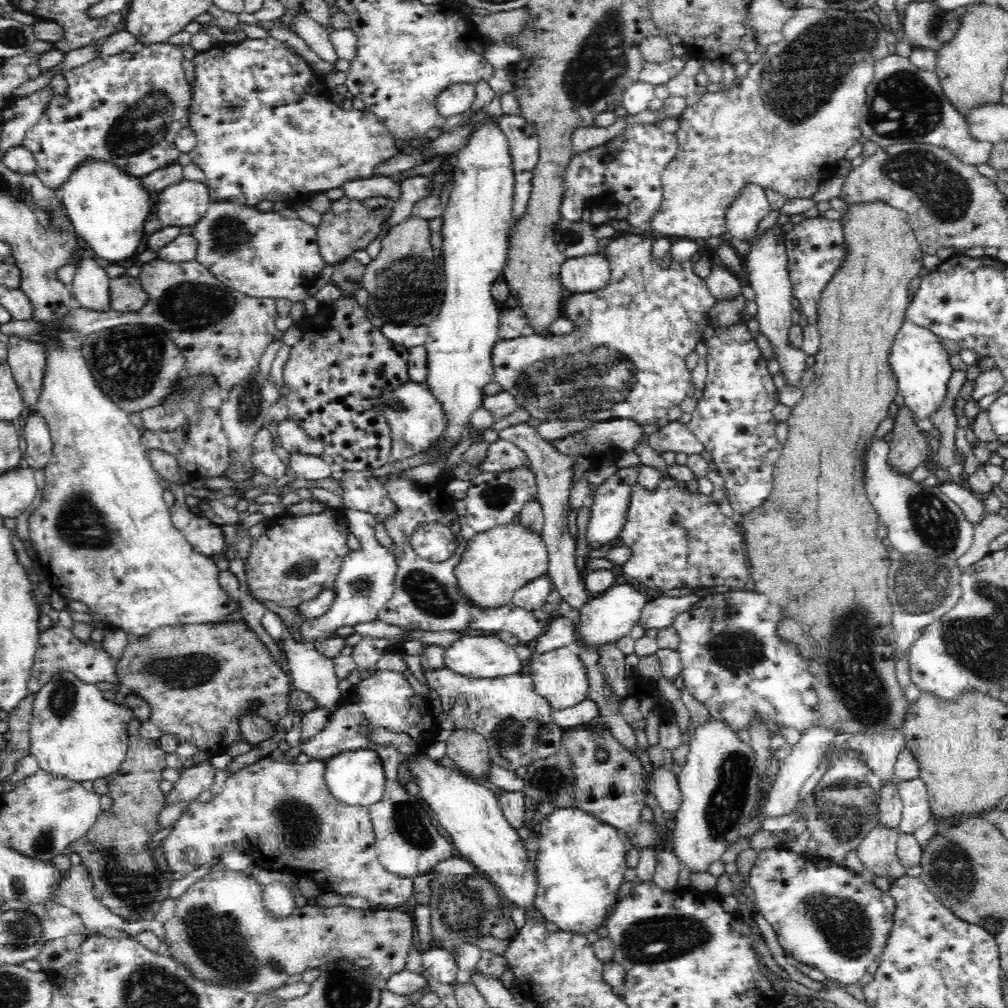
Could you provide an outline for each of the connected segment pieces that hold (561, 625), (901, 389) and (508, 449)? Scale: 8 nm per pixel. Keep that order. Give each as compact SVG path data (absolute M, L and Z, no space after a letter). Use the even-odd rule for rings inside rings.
M566 616L553 617L545 634L542 634L535 645L535 652L544 654L545 652L562 648L565 646L573 646L576 640L575 622Z
M906 319L889 346L889 372L895 378L898 394L904 397L905 405L921 419L928 418L932 412L936 412L936 408L940 408L946 398L948 380L954 372L949 352L938 340L939 337L930 329Z
M497 439L489 444L486 458L477 466L480 472L512 471L530 466L527 454L513 442Z

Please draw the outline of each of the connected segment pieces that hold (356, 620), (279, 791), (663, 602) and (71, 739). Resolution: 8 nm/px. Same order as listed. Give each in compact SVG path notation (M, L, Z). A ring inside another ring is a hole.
M344 509L341 512L350 532L360 541L361 548L351 551L342 562L335 579L336 598L331 608L318 619L308 619L300 626L298 634L305 646L313 646L314 642L327 637L338 636L339 628L356 627L366 622L377 620L378 611L392 599L395 588L394 576L397 572L396 558L389 548L382 546L375 537L377 520L369 512Z
M261 758L233 772L226 780L220 794L209 802L191 802L180 818L171 825L170 834L161 842L161 854L170 870L185 876L199 873L234 846L242 854L250 854L256 866L266 870L293 870L297 877L313 878L321 893L337 892L344 895L364 897L372 908L396 909L408 902L412 896L412 879L396 876L388 872L377 857L375 849L376 832L369 813L369 807L348 807L336 802L329 794L324 780L325 760L312 759L305 764L292 761L274 761ZM187 846L197 850L193 865L182 859L182 851Z
M690 594L682 598L660 596L649 601L641 610L640 625L644 631L664 629L673 626L673 621L683 612L696 608L702 598Z
M60 669L34 697L29 751L37 758L40 769L44 772L55 773L56 776L64 776L80 783L85 780L94 782L116 772L118 766L124 762L129 744L128 720L133 717L134 712L127 704L106 700L95 684L88 684L74 672Z

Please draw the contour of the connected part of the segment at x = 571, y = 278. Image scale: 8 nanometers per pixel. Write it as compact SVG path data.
M600 253L566 259L560 269L560 283L568 294L600 290L610 276L608 259Z

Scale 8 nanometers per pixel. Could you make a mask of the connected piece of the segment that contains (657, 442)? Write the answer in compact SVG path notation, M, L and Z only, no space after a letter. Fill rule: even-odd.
M670 421L657 432L647 437L648 444L659 453L683 452L684 454L702 454L704 445L680 421Z

